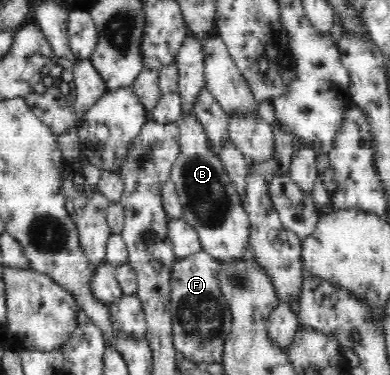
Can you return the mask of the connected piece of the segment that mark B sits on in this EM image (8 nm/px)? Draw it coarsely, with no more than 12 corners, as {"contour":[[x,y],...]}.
{"contour":[[194,112],[171,169],[202,249],[239,262],[250,223]]}

